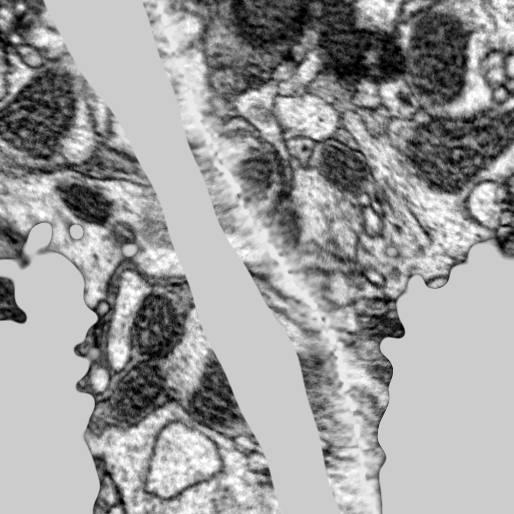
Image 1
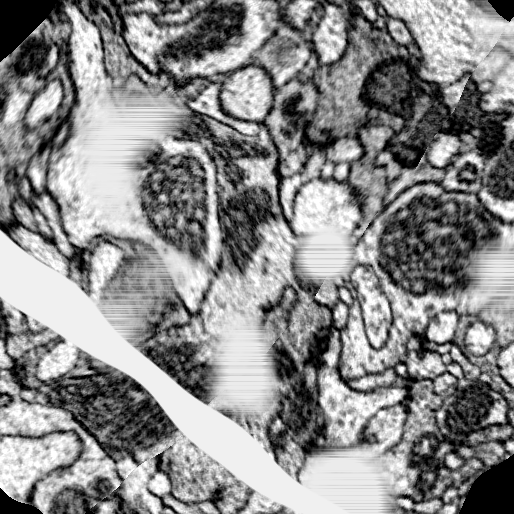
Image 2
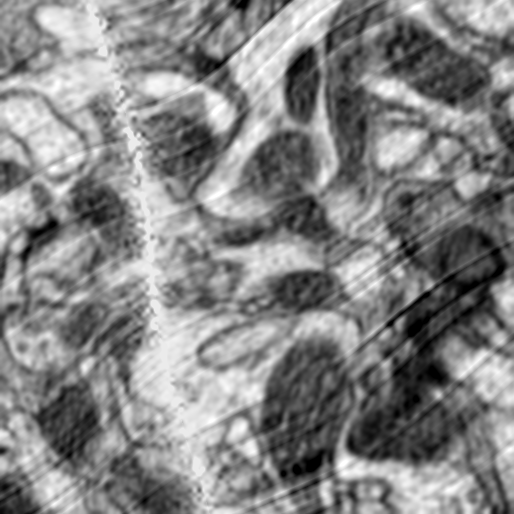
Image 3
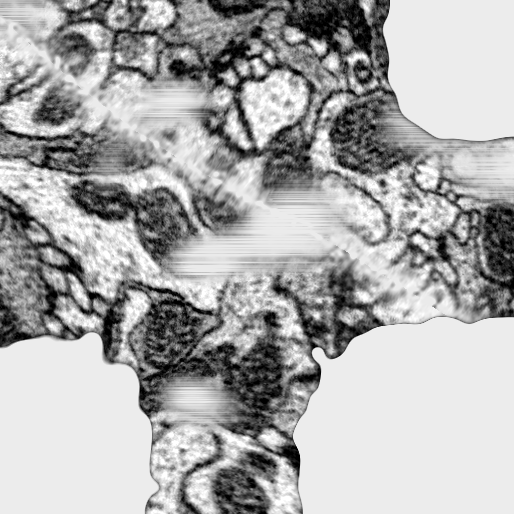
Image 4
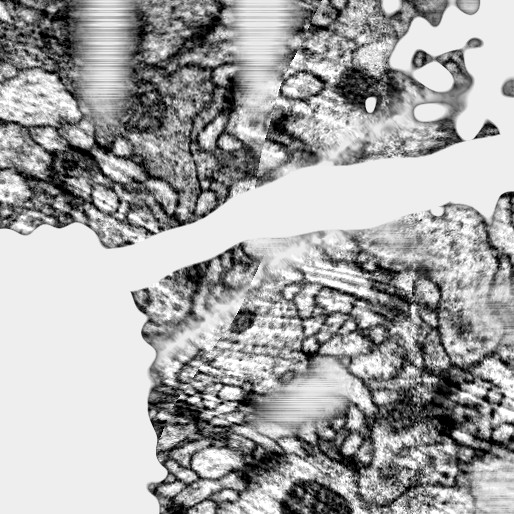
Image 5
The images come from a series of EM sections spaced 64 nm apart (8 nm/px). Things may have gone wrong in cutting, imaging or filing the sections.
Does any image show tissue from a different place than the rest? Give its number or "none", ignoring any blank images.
5

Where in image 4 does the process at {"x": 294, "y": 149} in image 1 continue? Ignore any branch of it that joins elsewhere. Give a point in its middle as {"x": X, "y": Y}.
{"x": 233, "y": 125}

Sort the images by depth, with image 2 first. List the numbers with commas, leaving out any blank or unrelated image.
2, 4, 3, 1

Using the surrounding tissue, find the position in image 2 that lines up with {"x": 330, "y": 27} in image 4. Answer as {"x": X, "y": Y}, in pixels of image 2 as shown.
{"x": 453, "y": 132}

